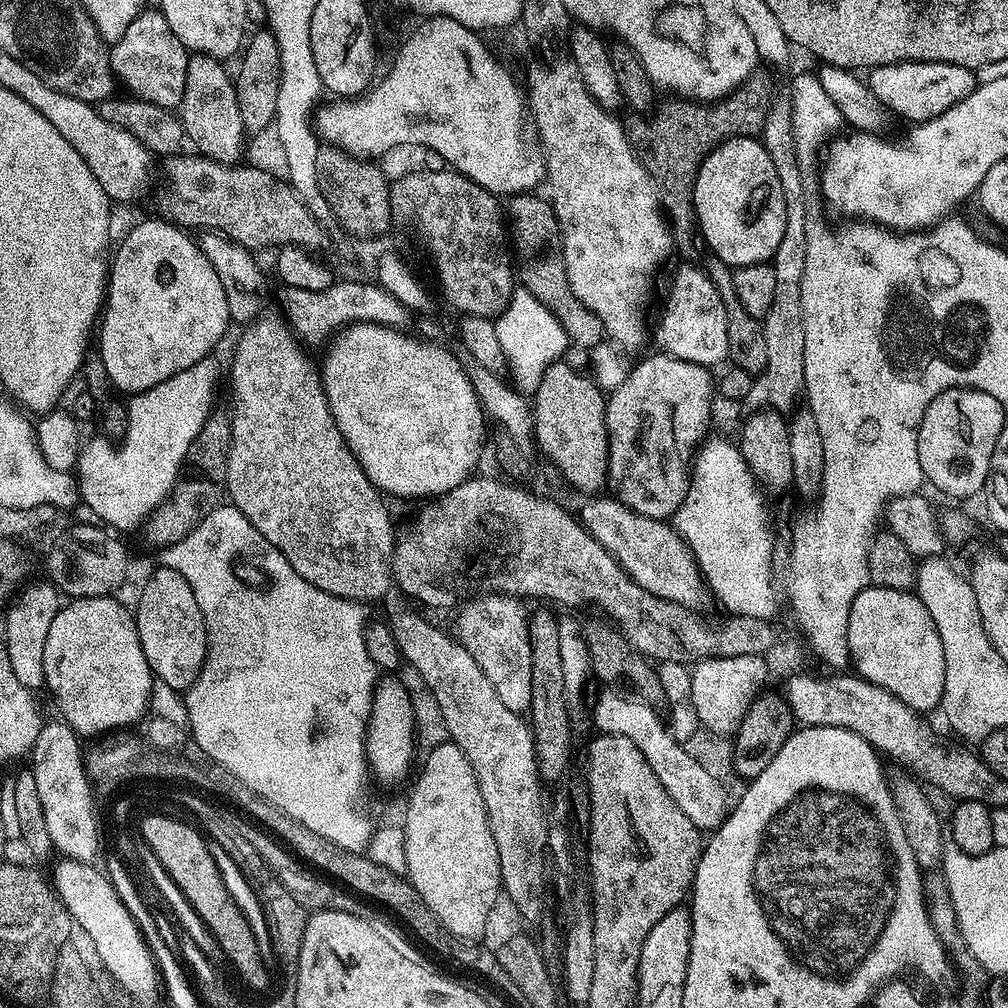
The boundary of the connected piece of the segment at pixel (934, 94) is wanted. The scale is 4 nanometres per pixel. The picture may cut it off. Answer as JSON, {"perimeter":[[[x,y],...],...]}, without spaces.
{"perimeter":[[[914,62],[887,64],[867,73],[868,89],[875,92],[878,102],[892,111],[893,117],[911,122],[923,122],[941,116],[974,91],[978,83],[977,73],[971,68],[943,64],[942,62]]]}

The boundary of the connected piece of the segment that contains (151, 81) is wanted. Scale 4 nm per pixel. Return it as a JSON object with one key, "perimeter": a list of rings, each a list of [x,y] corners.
{"perimeter":[[[142,10],[126,26],[126,34],[111,45],[108,61],[113,77],[124,83],[125,93],[137,100],[145,100],[154,106],[169,110],[179,109],[182,94],[186,90],[186,66],[190,55],[189,49],[170,30],[170,22],[159,10]]]}

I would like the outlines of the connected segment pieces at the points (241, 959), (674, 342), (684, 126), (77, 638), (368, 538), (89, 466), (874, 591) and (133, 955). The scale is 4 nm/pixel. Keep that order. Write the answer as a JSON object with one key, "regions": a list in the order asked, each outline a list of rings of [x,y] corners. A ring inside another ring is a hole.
{"regions":[[[[155,812],[148,814],[139,821],[138,829],[173,882],[183,890],[186,899],[194,906],[198,918],[202,918],[202,922],[218,942],[223,959],[228,959],[236,967],[237,974],[250,987],[266,987],[270,969],[263,961],[261,951],[258,950],[258,941],[250,928],[246,914],[238,908],[238,903],[234,902],[230,891],[226,890],[226,883],[219,873],[218,864],[210,856],[207,839],[202,838],[201,831],[194,830],[191,823],[174,820],[165,814]]],[[[683,263],[674,278],[672,284],[671,302],[660,322],[658,330],[660,342],[664,346],[663,351],[667,355],[678,357],[682,361],[690,361],[707,368],[726,360],[729,350],[729,318],[726,317],[726,306],[722,302],[720,291],[714,286],[703,269],[696,269],[691,263]]],[[[757,70],[751,72],[741,84],[735,85],[732,93],[724,99],[715,102],[695,102],[683,98],[672,98],[669,104],[661,103],[656,118],[649,122],[648,129],[644,132],[644,140],[648,143],[648,156],[646,155],[646,167],[652,174],[653,180],[658,185],[660,203],[667,219],[670,221],[672,240],[677,253],[681,252],[683,259],[688,262],[696,262],[700,255],[705,255],[706,245],[703,236],[700,235],[700,223],[696,221],[696,211],[692,201],[692,187],[696,181],[698,170],[702,162],[722,142],[733,140],[739,136],[759,137],[764,131],[768,116],[774,111],[776,100],[776,80],[768,72]]],[[[82,596],[72,598],[61,607],[60,613],[50,622],[50,634],[46,634],[44,651],[44,683],[52,691],[60,707],[63,723],[70,725],[81,737],[124,730],[135,720],[140,720],[150,708],[154,677],[142,654],[142,642],[138,638],[136,617],[128,612],[112,596]]],[[[264,316],[251,321],[248,328],[240,336],[240,341],[236,344],[236,357],[232,360],[232,405],[230,411],[236,416],[235,420],[235,443],[232,448],[231,461],[231,487],[232,495],[236,497],[236,503],[240,504],[238,511],[252,523],[254,530],[270,542],[318,590],[326,590],[326,594],[334,594],[338,598],[346,598],[357,602],[369,602],[368,600],[380,600],[384,596],[384,591],[393,587],[392,569],[390,567],[390,557],[394,547],[394,531],[392,532],[392,520],[388,517],[388,508],[384,505],[385,497],[380,489],[376,488],[366,478],[362,466],[350,450],[350,446],[342,438],[338,426],[332,417],[332,411],[328,405],[328,399],[324,393],[321,373],[314,365],[308,361],[308,356],[304,353],[305,345],[298,339],[295,331],[290,327],[287,319],[280,316]]],[[[215,355],[202,358],[166,382],[135,393],[126,404],[129,429],[119,446],[96,434],[89,444],[87,441],[81,447],[80,459],[74,465],[78,496],[101,520],[97,520],[101,525],[117,533],[128,532],[148,519],[146,511],[167,491],[184,448],[214,411],[212,399],[216,396],[216,379],[220,376],[216,359]]],[[[875,586],[863,588],[850,606],[848,655],[855,675],[890,690],[890,694],[906,702],[906,706],[910,706],[915,712],[928,714],[931,708],[941,707],[946,686],[946,654],[942,654],[942,638],[938,638],[938,626],[934,626],[930,610],[922,606],[915,591],[903,592]]],[[[67,858],[59,861],[61,864],[56,868],[56,880],[54,879],[54,891],[59,897],[64,908],[72,916],[74,924],[81,927],[88,935],[87,943],[94,953],[95,959],[101,967],[108,972],[112,979],[123,981],[131,988],[130,994],[143,1001],[155,1001],[156,991],[162,988],[161,975],[157,971],[156,960],[144,940],[136,920],[131,916],[130,911],[123,905],[122,898],[115,892],[115,888],[108,876],[99,868],[100,872],[91,863],[83,860],[69,860]]]]}

